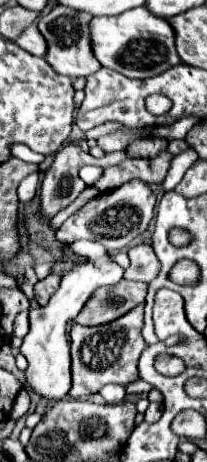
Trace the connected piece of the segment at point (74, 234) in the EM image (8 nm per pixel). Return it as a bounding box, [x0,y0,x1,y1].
[56,182,156,252]

